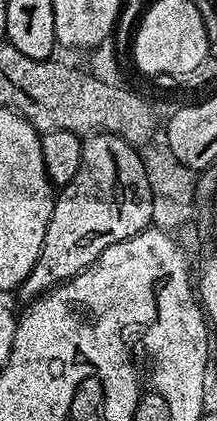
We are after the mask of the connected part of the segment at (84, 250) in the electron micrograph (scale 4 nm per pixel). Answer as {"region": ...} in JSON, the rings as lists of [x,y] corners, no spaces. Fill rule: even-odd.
{"region":[[[116,134],[90,135],[83,143],[77,176],[55,194],[53,216],[49,216],[49,228],[45,228],[45,244],[37,264],[33,264],[29,276],[19,285],[17,297],[23,304],[34,302],[39,295],[92,266],[105,248],[148,229],[155,217],[142,153]]]}

